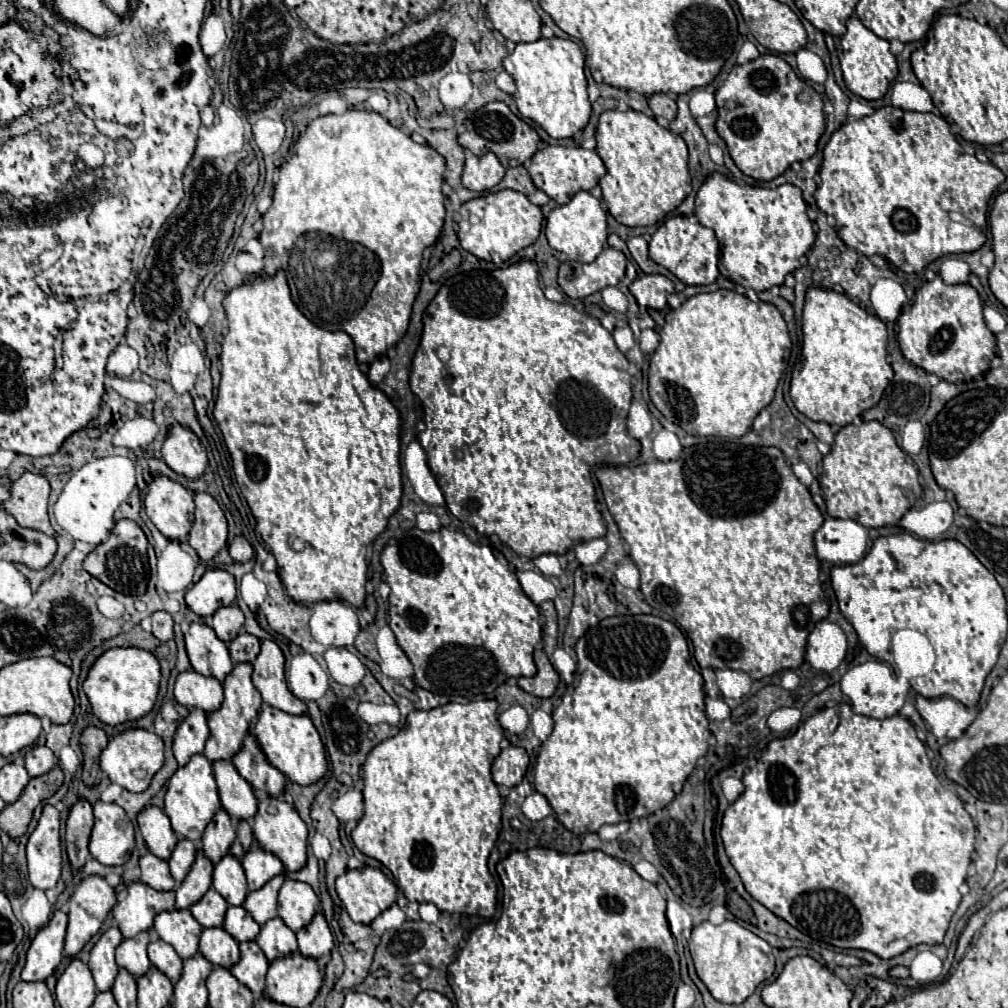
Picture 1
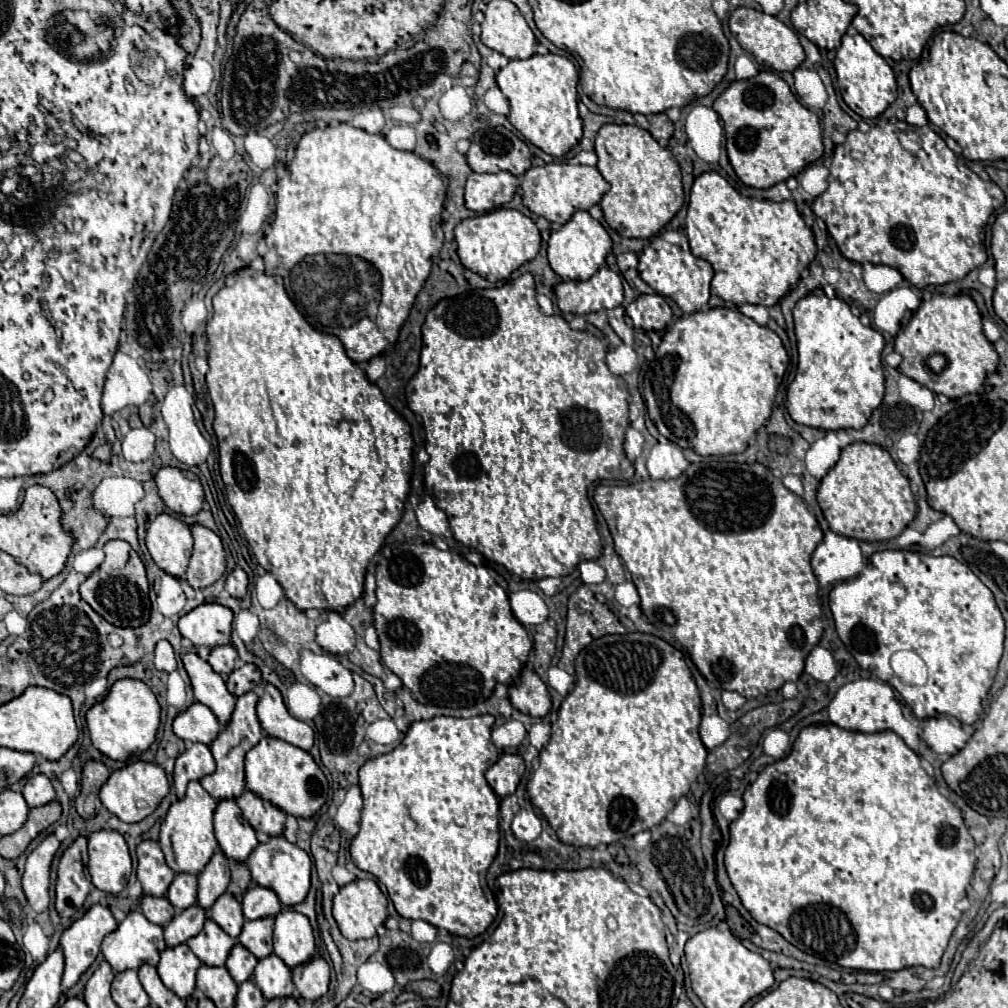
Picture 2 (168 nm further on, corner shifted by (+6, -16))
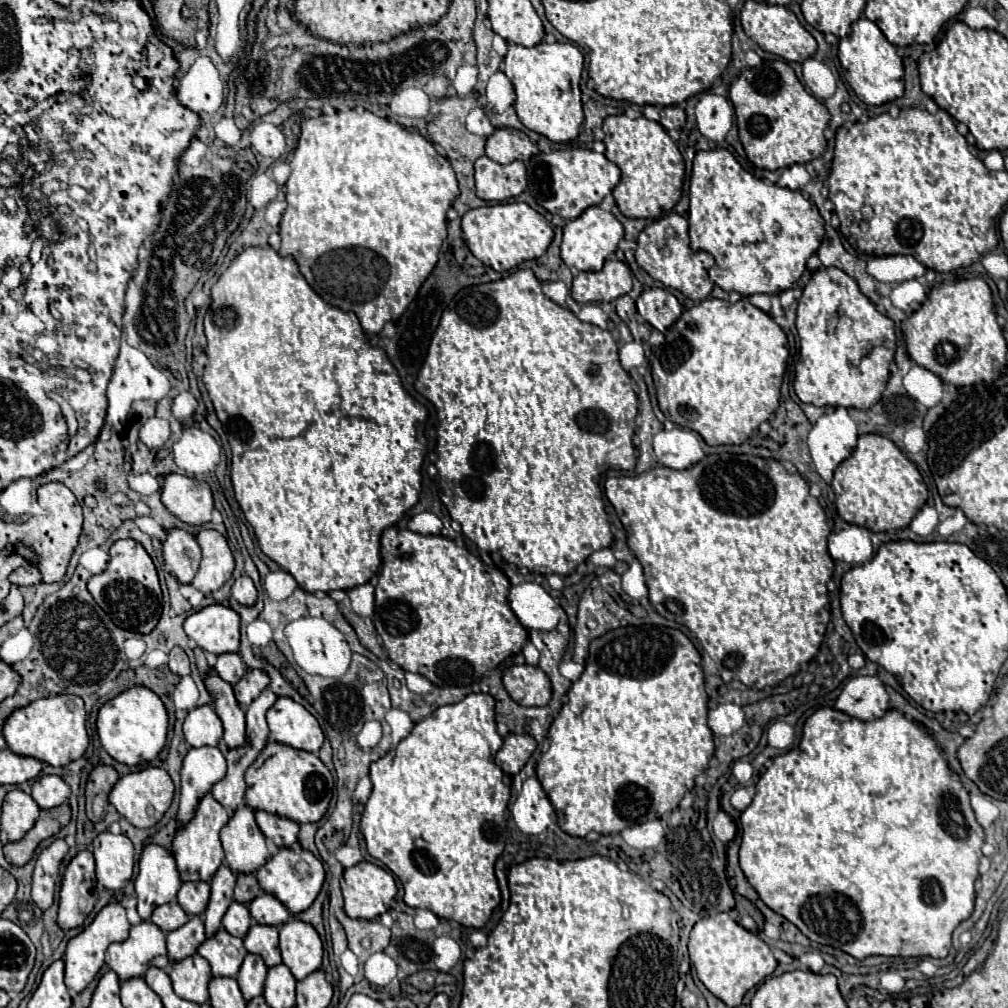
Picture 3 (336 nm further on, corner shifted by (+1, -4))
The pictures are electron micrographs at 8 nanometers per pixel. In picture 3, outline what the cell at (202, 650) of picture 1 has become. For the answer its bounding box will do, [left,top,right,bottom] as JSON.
[204,670,244,748]

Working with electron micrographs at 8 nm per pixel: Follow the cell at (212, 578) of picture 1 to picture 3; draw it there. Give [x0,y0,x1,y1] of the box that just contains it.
[184,604,240,654]

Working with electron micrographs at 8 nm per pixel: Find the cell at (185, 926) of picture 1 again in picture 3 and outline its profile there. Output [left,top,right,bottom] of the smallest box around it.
[170,956,212,1002]

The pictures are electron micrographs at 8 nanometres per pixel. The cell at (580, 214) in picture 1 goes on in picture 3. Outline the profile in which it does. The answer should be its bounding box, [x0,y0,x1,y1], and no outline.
[560,206,624,272]

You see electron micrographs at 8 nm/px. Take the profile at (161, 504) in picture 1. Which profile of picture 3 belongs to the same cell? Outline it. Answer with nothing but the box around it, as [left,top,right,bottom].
[162,528,200,584]

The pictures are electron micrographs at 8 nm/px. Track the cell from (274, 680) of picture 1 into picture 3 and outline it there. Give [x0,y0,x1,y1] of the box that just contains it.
[266,696,324,752]

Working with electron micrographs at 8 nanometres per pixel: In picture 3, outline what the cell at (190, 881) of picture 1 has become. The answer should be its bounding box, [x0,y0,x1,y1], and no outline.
[168,916,206,960]

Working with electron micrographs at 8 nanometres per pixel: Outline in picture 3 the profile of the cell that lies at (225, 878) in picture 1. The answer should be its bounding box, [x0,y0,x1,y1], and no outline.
[222,902,252,938]

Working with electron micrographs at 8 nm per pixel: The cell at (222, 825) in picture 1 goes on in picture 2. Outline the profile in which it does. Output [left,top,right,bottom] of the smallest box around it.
[197,850,229,912]

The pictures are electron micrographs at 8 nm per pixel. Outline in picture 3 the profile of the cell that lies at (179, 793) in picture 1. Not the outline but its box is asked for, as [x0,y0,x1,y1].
[170,792,230,882]

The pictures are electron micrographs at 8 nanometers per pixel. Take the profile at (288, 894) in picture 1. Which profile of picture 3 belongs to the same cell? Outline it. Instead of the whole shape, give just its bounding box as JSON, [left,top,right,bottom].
[280,916,324,980]

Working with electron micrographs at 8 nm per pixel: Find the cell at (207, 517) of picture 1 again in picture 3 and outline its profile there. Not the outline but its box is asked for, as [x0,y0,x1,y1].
[192,530,234,594]

